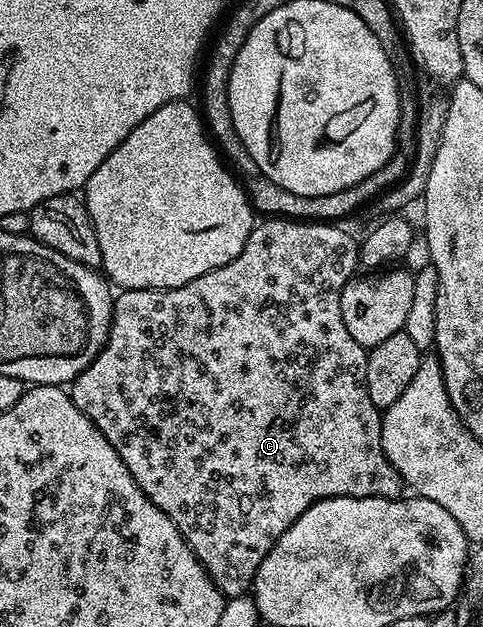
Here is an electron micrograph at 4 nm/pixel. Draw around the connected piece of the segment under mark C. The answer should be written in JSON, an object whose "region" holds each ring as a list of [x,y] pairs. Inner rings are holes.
{"region":[[[265,217],[254,226],[253,232],[247,237],[247,245],[243,245],[243,253],[239,253],[239,257],[235,257],[235,261],[227,261],[227,265],[223,265],[219,269],[211,269],[211,273],[203,273],[203,277],[195,277],[195,281],[182,287],[172,287],[166,291],[122,290],[121,295],[118,294],[113,300],[113,320],[105,348],[98,353],[95,361],[91,361],[91,365],[87,365],[87,369],[83,369],[83,373],[77,375],[71,384],[71,394],[77,408],[97,426],[99,433],[103,433],[103,437],[107,437],[107,441],[111,441],[115,453],[119,453],[119,457],[123,457],[123,465],[127,465],[131,477],[135,477],[139,489],[143,489],[143,493],[147,493],[150,501],[159,505],[159,509],[163,509],[163,513],[167,513],[167,517],[171,517],[171,521],[175,521],[179,533],[185,538],[187,545],[195,553],[195,557],[205,566],[206,573],[211,577],[214,585],[221,590],[221,594],[225,596],[226,600],[238,599],[240,595],[246,594],[252,588],[253,578],[263,561],[263,557],[267,557],[267,553],[271,553],[271,549],[279,541],[279,537],[283,537],[283,533],[287,533],[287,529],[291,529],[291,525],[295,521],[299,521],[299,517],[303,513],[307,513],[307,509],[311,509],[311,505],[324,499],[334,499],[340,495],[396,499],[402,494],[401,474],[397,472],[396,466],[389,462],[381,444],[382,412],[371,401],[371,393],[367,393],[367,361],[369,357],[366,348],[361,347],[359,341],[355,341],[355,337],[351,337],[351,333],[347,333],[347,325],[343,325],[341,294],[345,286],[349,284],[349,280],[354,278],[356,271],[353,270],[358,270],[359,243],[356,238],[353,240],[341,227],[344,226],[334,225],[329,221],[298,221],[280,217]]]}

